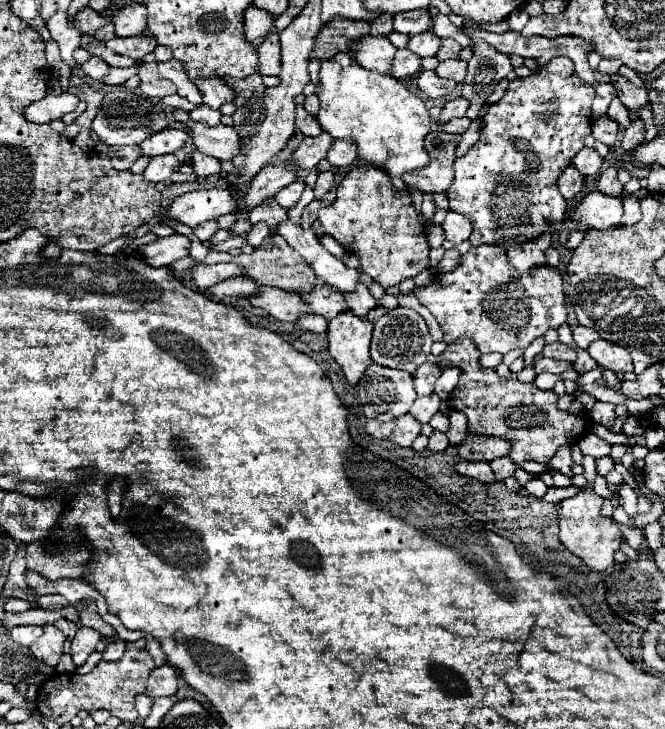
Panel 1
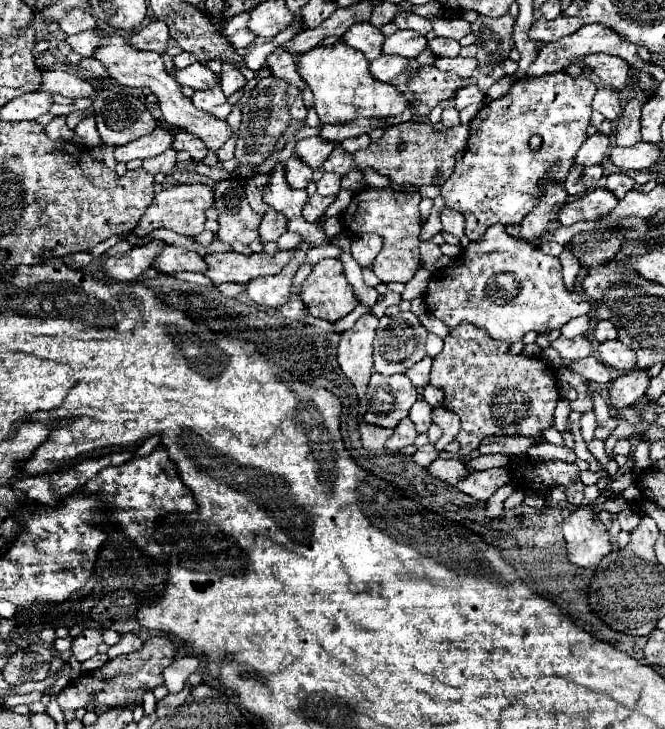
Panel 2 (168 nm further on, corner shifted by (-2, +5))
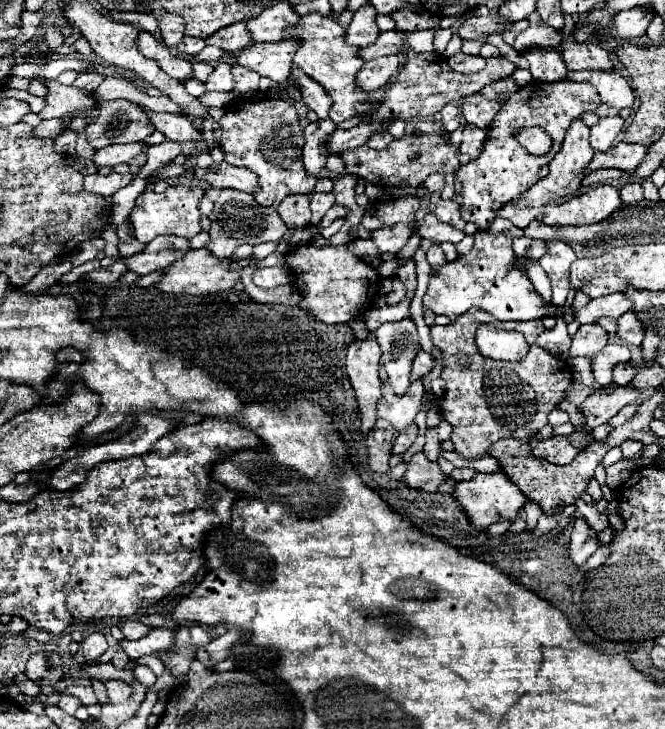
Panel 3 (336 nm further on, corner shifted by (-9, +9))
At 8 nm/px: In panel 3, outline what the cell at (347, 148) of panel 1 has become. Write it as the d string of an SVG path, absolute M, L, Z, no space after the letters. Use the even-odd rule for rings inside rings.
M377 132L377 134L373 134L373 138L369 138L367 146L369 146L369 148L377 148L377 150L381 150L381 148L387 148L391 142L393 142L393 136L391 136L391 134Z

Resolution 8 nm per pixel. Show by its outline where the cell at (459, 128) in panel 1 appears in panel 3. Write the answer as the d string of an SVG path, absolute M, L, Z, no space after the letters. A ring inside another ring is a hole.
M447 104L443 110L441 110L441 114L443 114L443 126L445 126L445 130L447 132L453 132L457 126L459 126L459 118L461 118L461 114L459 114L459 108L455 106L455 104Z

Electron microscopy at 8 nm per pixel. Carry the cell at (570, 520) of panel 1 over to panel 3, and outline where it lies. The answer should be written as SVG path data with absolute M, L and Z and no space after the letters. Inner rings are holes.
M583 516L573 520L571 536L569 536L569 558L575 566L583 566L587 558L597 550L599 546L599 536L597 532L585 522Z

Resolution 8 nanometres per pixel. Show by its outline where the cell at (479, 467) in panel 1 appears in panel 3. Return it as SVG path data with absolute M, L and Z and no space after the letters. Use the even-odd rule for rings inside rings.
M419 452L409 460L409 468L407 468L403 480L411 488L437 492L441 482L447 480L447 476L441 472L437 462L429 462L427 456L423 452Z

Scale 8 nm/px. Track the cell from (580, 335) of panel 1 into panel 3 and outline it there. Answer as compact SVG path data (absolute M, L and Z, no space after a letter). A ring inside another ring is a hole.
M631 312L623 314L623 318L617 318L617 336L631 346L639 346L643 340L643 326Z

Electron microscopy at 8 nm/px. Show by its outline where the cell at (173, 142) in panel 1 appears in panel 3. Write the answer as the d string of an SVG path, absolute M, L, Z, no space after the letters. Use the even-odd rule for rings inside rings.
M133 142L133 146L105 146L105 148L97 150L93 162L95 162L97 168L115 166L115 164L121 164L121 162L129 162L137 154L147 152L149 146L151 144L147 144L147 142Z

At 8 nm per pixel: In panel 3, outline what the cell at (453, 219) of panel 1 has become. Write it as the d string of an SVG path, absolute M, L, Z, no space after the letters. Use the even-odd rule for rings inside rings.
M439 200L437 208L435 208L435 216L441 222L447 222L447 224L451 224L457 230L463 230L465 228L465 220L461 218L459 204L455 200Z

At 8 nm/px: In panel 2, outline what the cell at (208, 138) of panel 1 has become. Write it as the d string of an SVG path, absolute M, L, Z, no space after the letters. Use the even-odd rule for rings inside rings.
M110 32L108 36L102 36L100 38L98 48L94 50L94 58L100 60L104 64L104 68L106 68L106 72L110 74L110 78L118 80L120 84L130 86L130 88L148 86L156 94L156 98L158 98L158 106L162 110L162 116L164 116L166 124L196 134L206 144L206 148L210 152L216 152L232 136L232 128L228 126L228 122L214 118L214 116L210 116L204 110L198 110L192 104L190 98L182 96L182 86L172 76L168 76L160 54L146 52L146 50L138 50L138 48L130 46L130 40L126 36L118 34L118 32Z

